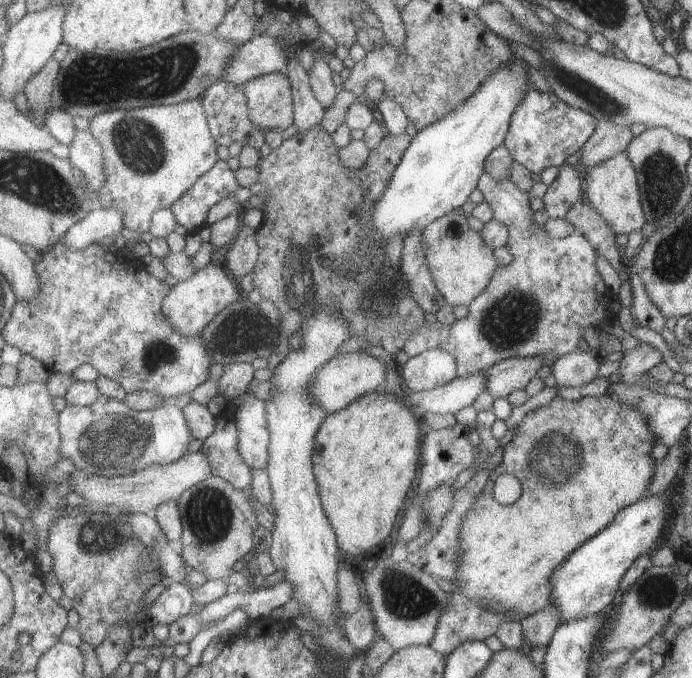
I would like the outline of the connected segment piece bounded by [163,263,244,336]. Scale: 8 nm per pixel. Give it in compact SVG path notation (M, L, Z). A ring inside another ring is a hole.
M209 264L203 267L193 278L180 281L173 287L171 294L167 296L163 311L167 318L175 326L175 330L181 330L183 334L200 334L215 320L215 318L229 306L244 296L239 281L222 264Z

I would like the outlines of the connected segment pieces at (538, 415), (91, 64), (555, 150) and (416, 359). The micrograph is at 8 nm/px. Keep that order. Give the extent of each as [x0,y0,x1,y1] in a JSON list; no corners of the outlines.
[[429,394,655,657],[47,31,238,122],[503,90,596,175],[398,348,457,391]]

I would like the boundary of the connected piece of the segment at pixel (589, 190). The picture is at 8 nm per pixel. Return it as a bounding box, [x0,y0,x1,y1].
[582,152,645,235]

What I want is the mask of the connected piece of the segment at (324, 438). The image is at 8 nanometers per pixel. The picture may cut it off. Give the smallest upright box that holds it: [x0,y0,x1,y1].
[314,389,423,559]

